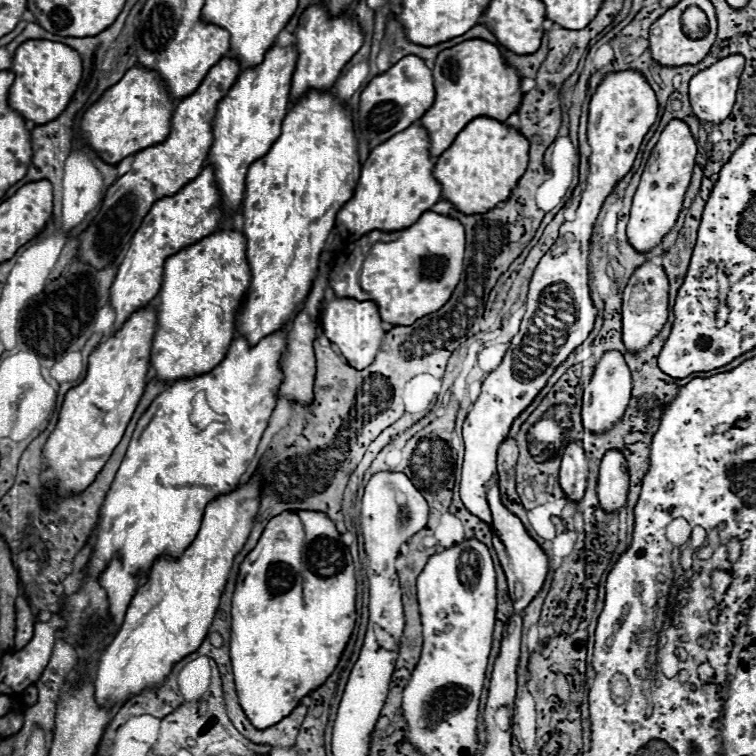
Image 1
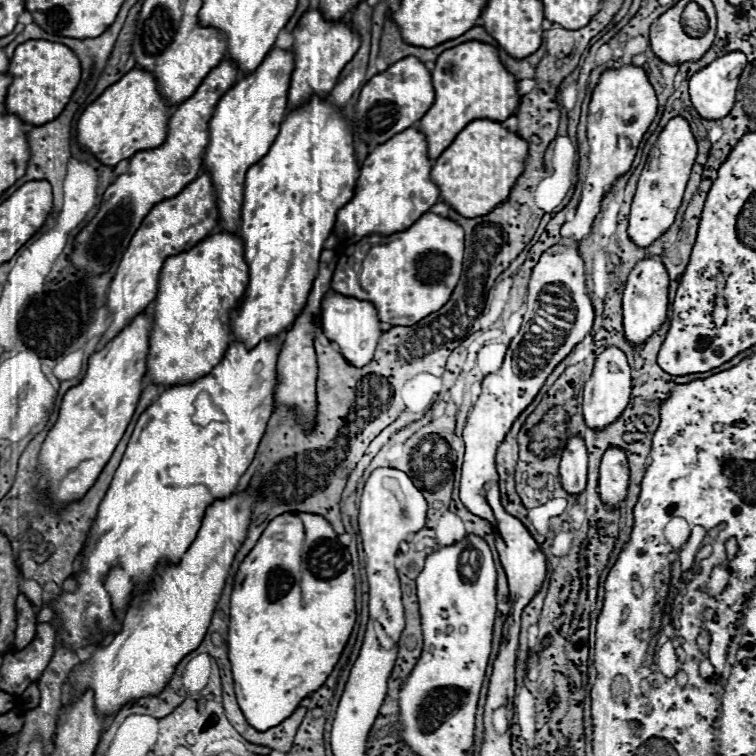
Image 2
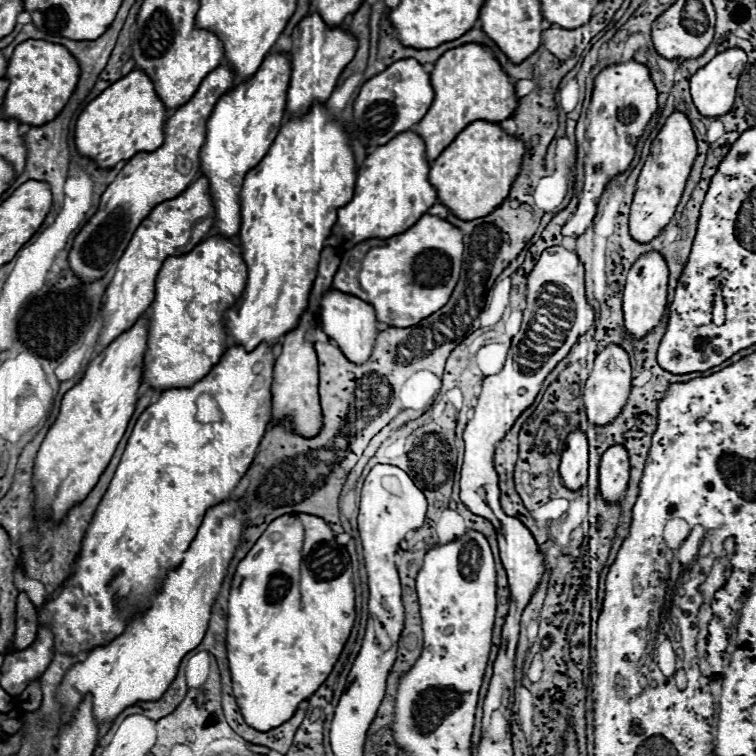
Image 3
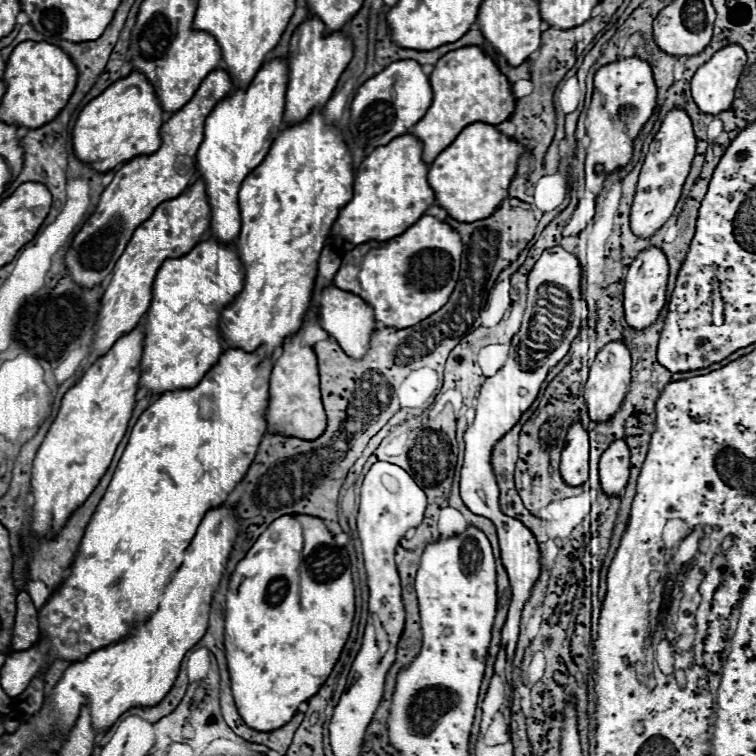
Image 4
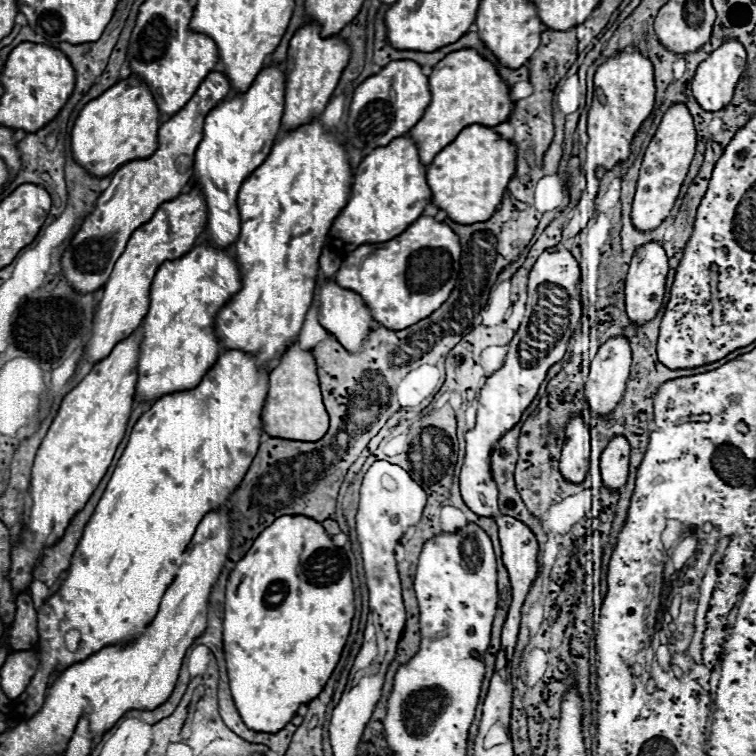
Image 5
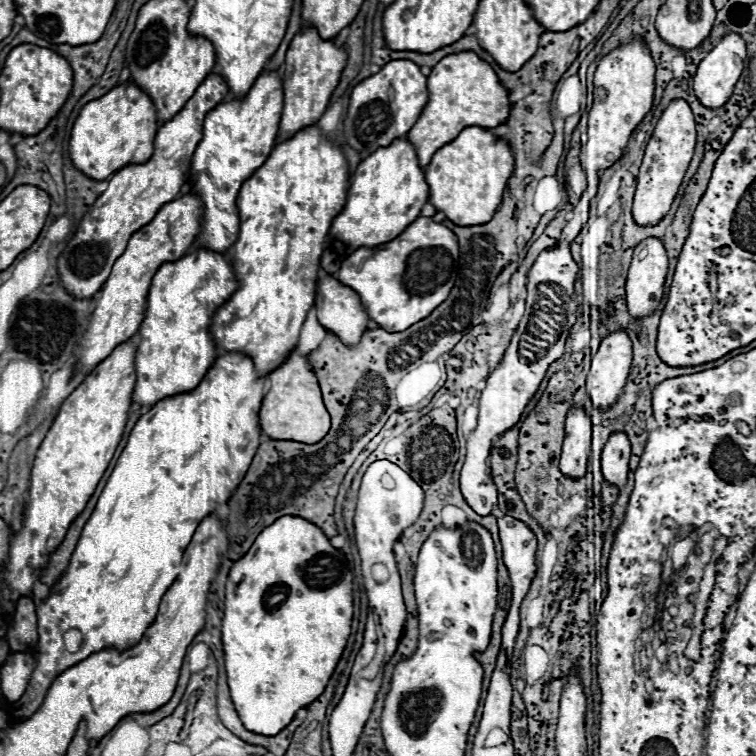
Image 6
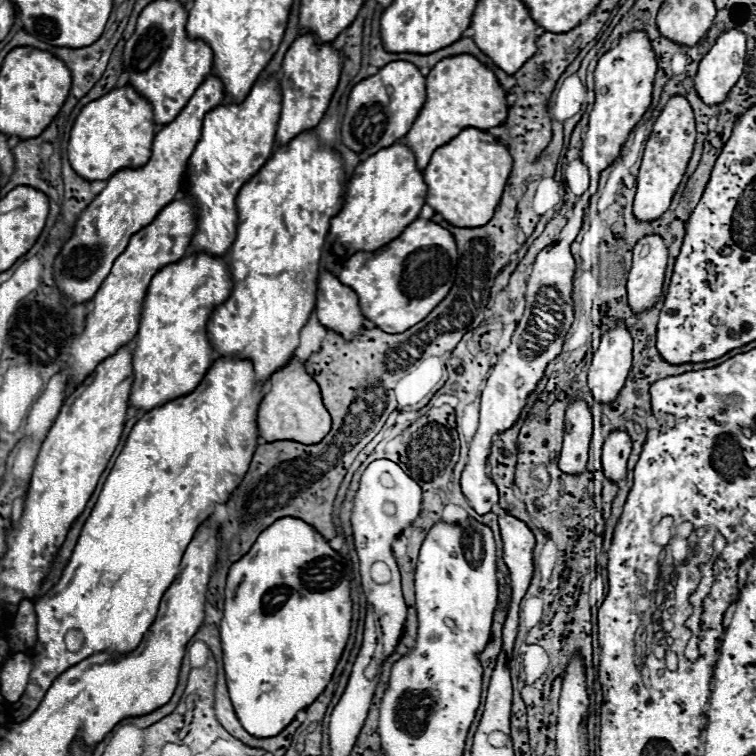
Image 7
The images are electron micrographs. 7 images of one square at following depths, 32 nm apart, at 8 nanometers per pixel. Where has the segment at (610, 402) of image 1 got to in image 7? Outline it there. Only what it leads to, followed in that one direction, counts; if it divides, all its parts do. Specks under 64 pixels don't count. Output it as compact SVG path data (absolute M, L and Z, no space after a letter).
M624 324L602 336L600 348L592 356L588 372L588 388L594 402L610 404L620 394L632 364L632 338Z

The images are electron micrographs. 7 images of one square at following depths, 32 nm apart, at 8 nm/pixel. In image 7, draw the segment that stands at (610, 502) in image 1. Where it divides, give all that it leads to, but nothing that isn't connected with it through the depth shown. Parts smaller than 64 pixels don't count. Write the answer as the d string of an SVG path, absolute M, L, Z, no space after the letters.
M614 430L608 434L602 448L602 470L608 480L620 482L626 478L630 448L632 448L632 442L626 430Z

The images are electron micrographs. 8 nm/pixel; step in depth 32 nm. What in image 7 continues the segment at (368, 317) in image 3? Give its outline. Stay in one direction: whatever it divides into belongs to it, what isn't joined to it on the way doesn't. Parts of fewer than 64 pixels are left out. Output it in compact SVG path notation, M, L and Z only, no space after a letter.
M326 270L318 278L316 314L326 328L342 334L348 342L358 338L360 330L364 330L366 316L358 306L358 296Z

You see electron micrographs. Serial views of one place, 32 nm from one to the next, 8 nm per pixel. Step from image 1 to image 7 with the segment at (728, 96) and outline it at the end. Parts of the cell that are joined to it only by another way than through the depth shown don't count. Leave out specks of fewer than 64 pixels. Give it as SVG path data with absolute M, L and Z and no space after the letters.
M728 30L728 32L720 34L720 38L712 46L712 50L702 58L702 62L698 66L698 74L694 78L694 88L696 88L696 94L702 98L702 102L708 106L722 104L726 100L728 92L732 90L732 86L742 76L744 64L746 64L746 36L738 30Z

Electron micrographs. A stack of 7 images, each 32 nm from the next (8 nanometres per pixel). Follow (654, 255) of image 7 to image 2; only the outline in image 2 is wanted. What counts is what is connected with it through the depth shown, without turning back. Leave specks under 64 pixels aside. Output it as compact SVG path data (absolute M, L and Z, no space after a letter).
M646 258L634 266L634 270L628 276L626 288L624 288L624 338L626 342L636 348L648 342L656 330L666 320L668 312L668 274L660 260Z

